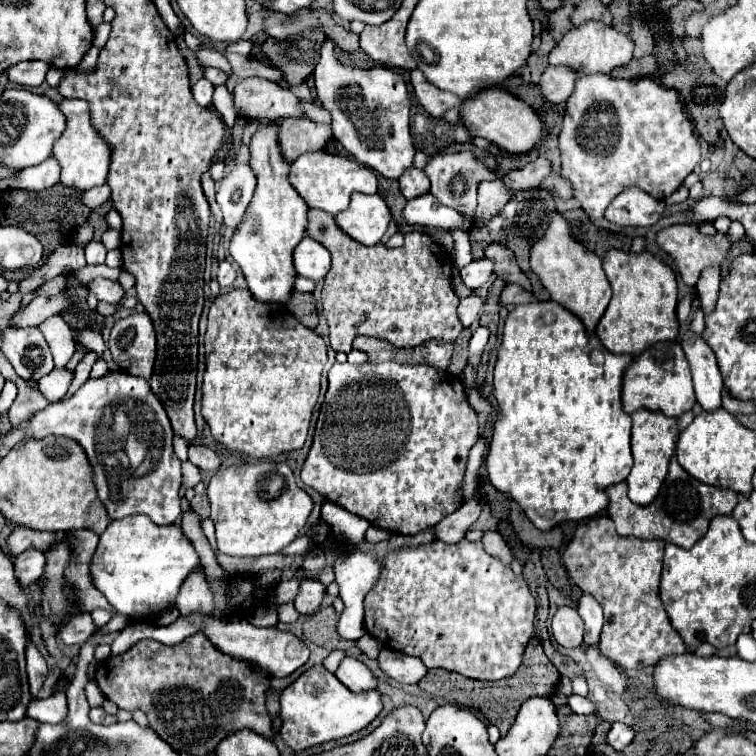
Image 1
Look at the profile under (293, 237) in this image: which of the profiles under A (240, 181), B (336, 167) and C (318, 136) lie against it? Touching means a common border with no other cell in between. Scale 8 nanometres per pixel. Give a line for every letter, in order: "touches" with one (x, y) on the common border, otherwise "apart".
A: touches (252, 194)
B: touches (295, 188)
C: touches (278, 144)

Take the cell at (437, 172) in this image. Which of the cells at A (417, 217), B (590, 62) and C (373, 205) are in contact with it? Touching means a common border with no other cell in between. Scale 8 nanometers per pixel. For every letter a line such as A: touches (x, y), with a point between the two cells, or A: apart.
A: touches (444, 204)
B: apart
C: apart

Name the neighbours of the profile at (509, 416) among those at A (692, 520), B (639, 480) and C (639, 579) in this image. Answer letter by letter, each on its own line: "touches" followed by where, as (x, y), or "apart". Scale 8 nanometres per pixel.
A: touches (607, 493)
B: touches (630, 448)
C: touches (596, 514)

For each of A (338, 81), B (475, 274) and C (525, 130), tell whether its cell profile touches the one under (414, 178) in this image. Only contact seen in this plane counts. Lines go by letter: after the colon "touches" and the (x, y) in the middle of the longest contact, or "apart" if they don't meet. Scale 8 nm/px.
A: touches (405, 171)
B: apart
C: apart

